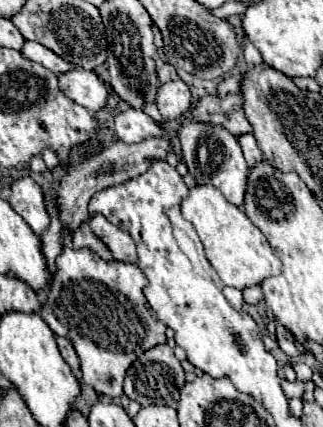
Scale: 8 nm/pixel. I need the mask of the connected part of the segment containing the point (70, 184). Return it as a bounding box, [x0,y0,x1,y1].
[57,135,171,235]

